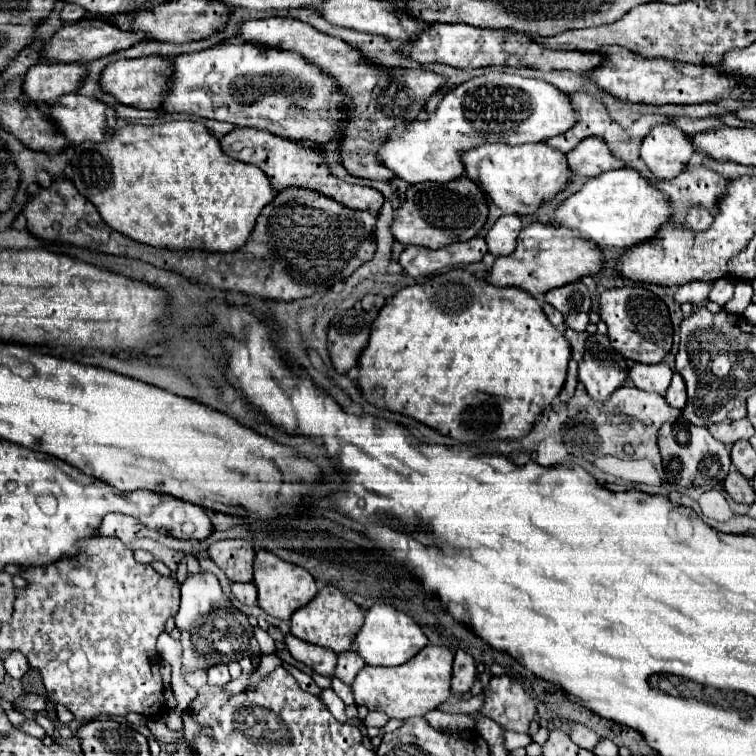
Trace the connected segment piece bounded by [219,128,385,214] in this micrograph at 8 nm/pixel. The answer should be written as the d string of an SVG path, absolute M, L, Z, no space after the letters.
M235 128L227 136L223 136L219 142L221 142L221 148L223 148L223 152L227 156L231 156L231 158L235 158L239 162L247 162L247 164L259 166L267 174L273 190L285 190L289 186L307 188L307 190L315 190L315 192L319 192L319 194L323 194L327 198L333 198L339 204L351 208L351 210L371 210L373 214L379 212L383 202L385 202L383 194L379 194L373 188L351 186L351 184L339 182L323 166L321 156L313 148L305 148L299 142L291 142L287 138L279 138L279 136L271 134L271 132L257 130L257 128Z

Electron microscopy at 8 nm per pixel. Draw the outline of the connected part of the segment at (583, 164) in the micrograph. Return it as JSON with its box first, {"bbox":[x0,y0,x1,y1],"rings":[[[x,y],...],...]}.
{"bbox":[565,138,623,176],"rings":[[[585,138],[581,140],[571,152],[565,154],[569,168],[577,176],[599,176],[607,170],[621,168],[623,162],[617,160],[607,144],[599,138]]]}

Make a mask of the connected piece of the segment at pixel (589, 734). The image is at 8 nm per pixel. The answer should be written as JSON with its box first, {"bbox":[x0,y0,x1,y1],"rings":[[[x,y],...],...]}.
{"bbox":[569,724,601,750],"rings":[[[571,724],[569,736],[571,736],[571,740],[573,740],[579,748],[585,748],[585,750],[593,750],[593,748],[599,744],[599,740],[601,740],[593,730],[589,730],[589,728],[583,726],[583,724]]]}

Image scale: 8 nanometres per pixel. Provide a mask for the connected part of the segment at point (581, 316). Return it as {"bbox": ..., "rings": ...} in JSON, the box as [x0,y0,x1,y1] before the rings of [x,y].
{"bbox":[565,312,589,332],"rings":[[[573,312],[573,314],[569,314],[569,316],[565,318],[565,324],[567,324],[567,328],[573,328],[573,330],[581,332],[581,330],[587,328],[589,316],[587,316],[585,312]]]}

